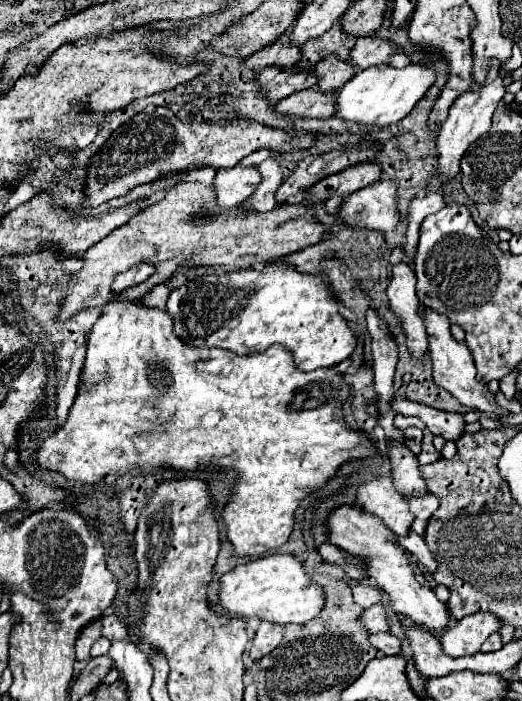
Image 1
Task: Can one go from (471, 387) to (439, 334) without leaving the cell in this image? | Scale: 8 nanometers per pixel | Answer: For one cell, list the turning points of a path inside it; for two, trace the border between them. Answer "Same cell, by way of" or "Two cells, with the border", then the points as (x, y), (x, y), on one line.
Same cell, by way of (456, 360)

